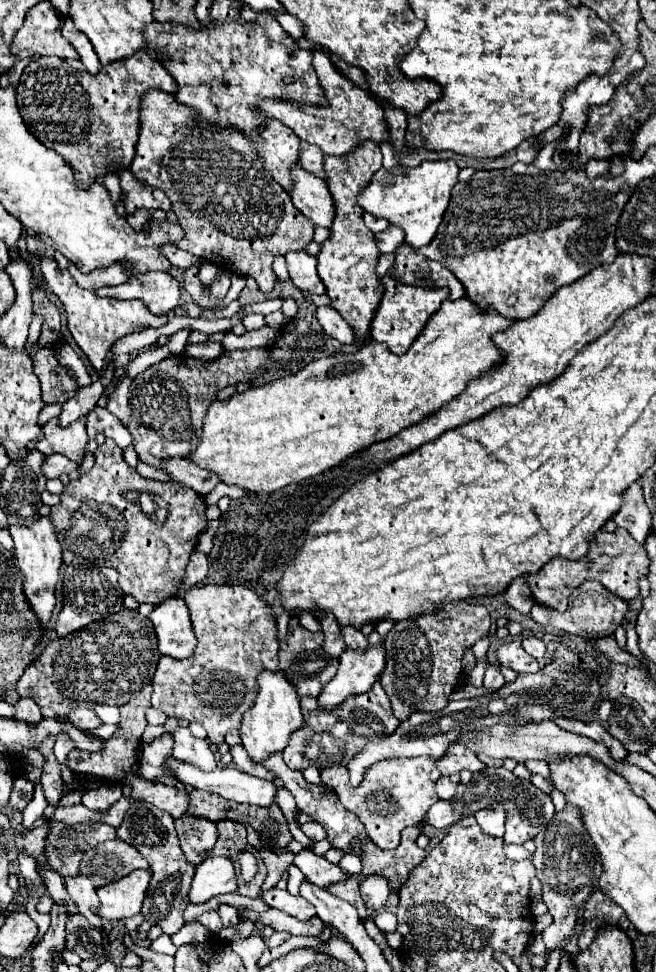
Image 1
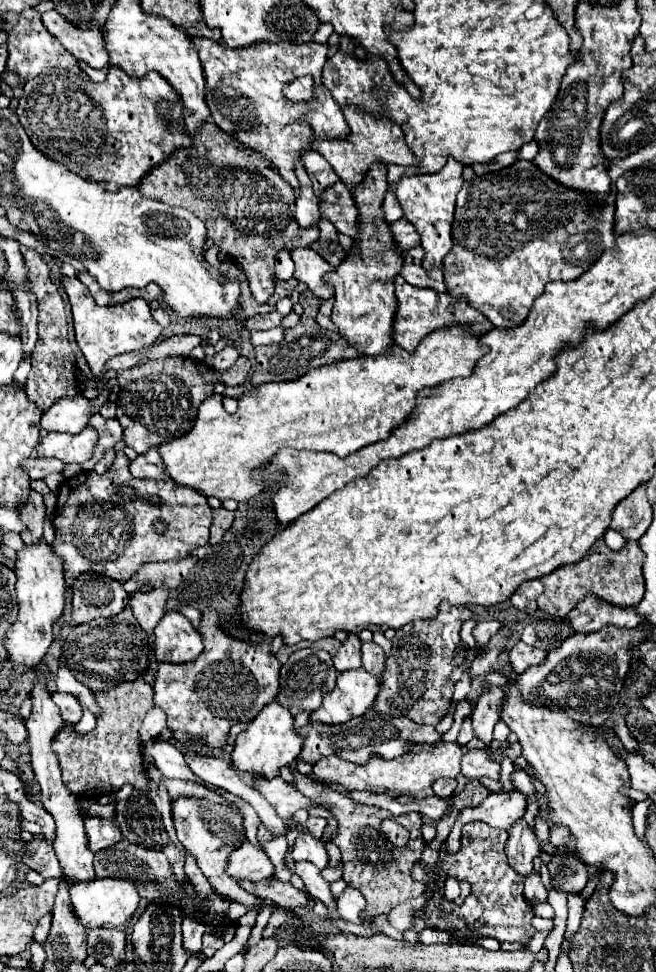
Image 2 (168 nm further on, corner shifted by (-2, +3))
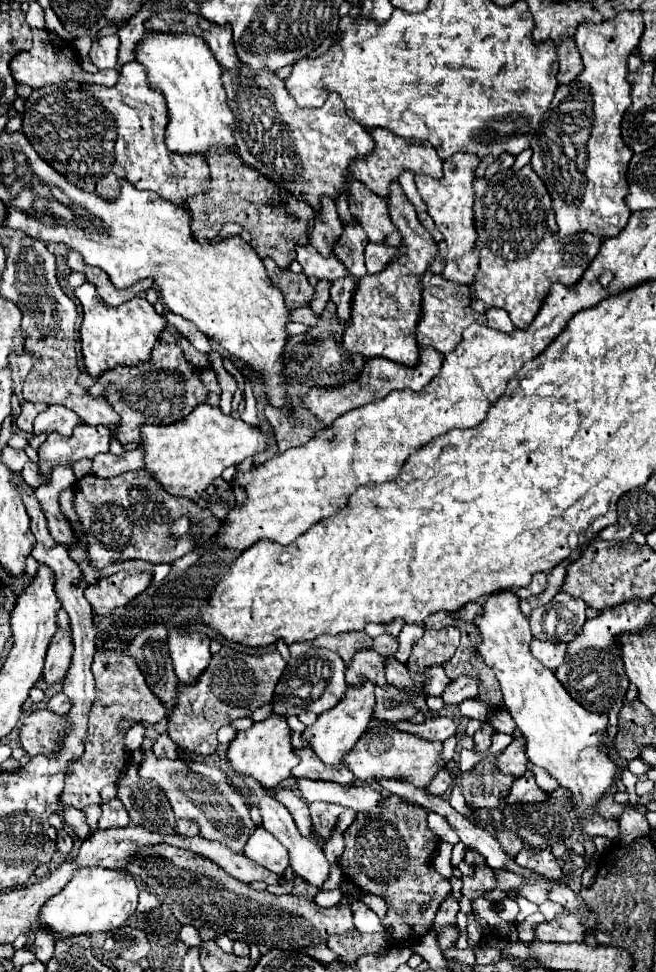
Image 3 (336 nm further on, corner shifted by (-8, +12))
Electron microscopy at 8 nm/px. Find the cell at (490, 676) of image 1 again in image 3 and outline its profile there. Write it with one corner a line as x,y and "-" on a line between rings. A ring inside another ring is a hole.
483,723
483,727
473,735
473,743
475,743
473,751
481,755
487,753
491,747
491,735
493,735
493,727
489,723

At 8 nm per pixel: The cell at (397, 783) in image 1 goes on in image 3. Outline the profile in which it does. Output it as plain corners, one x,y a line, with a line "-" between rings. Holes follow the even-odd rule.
377,725
377,727
369,727
355,743
355,747
345,755
345,767
361,781
387,777
387,779
405,779
415,787
427,787
433,775
441,769
437,763
439,755
441,755
439,741
425,741
417,735
399,731
395,727
-
377,731
385,731
387,735
381,737

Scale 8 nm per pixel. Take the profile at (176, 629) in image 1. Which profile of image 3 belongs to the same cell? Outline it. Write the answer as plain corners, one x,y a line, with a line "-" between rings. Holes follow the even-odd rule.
169,629
169,653
175,675
185,685
193,685
211,661
209,639
201,633
187,633
183,629

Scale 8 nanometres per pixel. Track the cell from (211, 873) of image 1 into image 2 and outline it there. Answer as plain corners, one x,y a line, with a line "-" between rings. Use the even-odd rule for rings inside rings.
243,842
237,850
231,852
229,862
227,862
227,874
235,880
249,880
249,882
259,882
269,876
273,876
273,864
267,858
267,854
253,846
251,842

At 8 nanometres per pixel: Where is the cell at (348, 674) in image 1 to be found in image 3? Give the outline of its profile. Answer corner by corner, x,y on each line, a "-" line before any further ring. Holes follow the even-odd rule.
365,683
357,689
347,689
345,701
341,701
341,705
335,705
335,709
331,709
329,713
319,715
317,721
301,733
301,737
325,765
341,767
343,755
349,753
349,749
359,741
363,731
369,727
371,721
369,713
373,713
373,687

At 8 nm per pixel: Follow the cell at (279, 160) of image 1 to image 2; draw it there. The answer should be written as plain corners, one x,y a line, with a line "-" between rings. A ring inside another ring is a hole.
303,162
297,164
295,174
301,182
301,188
299,188
301,192
295,198
295,220
299,222
299,226
313,226
313,224
317,224
317,220
321,216
319,216
319,210
317,210
317,196
311,188
311,180
309,180
305,168
303,168

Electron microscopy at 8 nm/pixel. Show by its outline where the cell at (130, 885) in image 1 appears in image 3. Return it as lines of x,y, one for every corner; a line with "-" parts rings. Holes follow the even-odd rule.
81,867
75,869
71,881
41,907
37,927
47,927
55,935
55,941
69,939
75,935
115,931
135,915
137,895
139,889
135,885
135,879
127,871

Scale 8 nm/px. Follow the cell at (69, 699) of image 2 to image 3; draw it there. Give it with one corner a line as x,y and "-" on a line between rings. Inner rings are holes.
55,693
49,701
47,701
47,707
49,707
49,711
53,711
53,713
57,713
57,715
65,715
67,711
69,711
69,699
65,697
65,693

